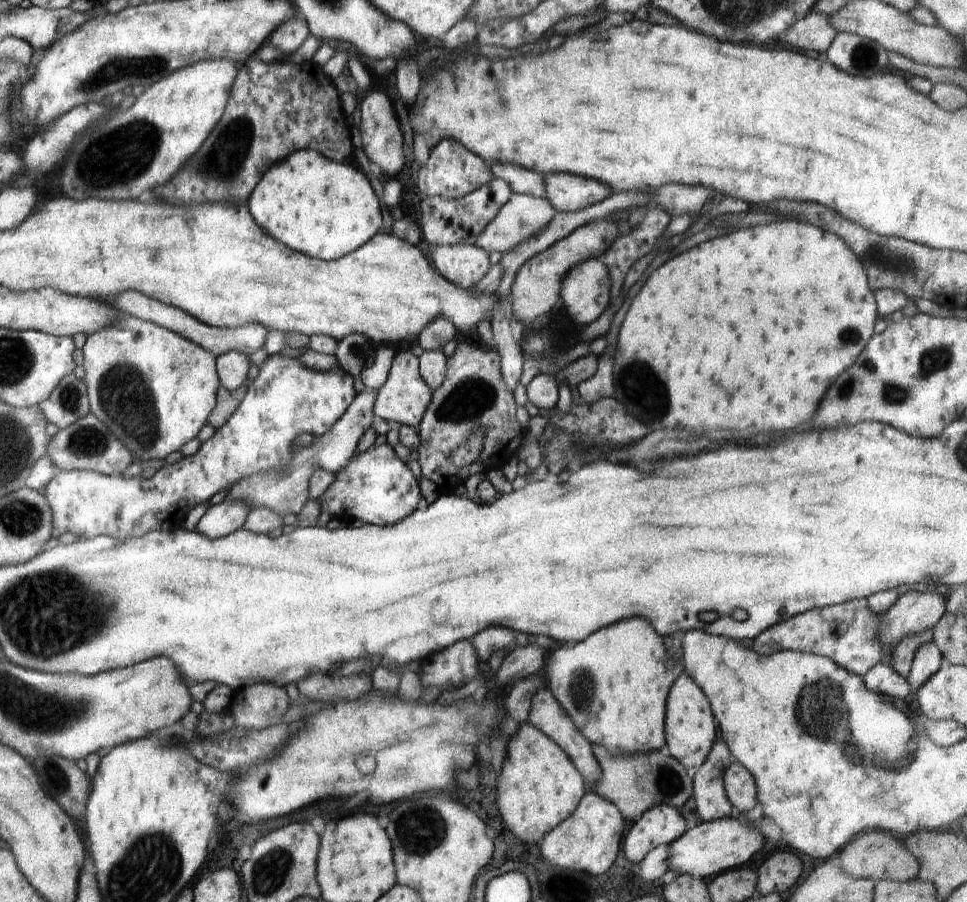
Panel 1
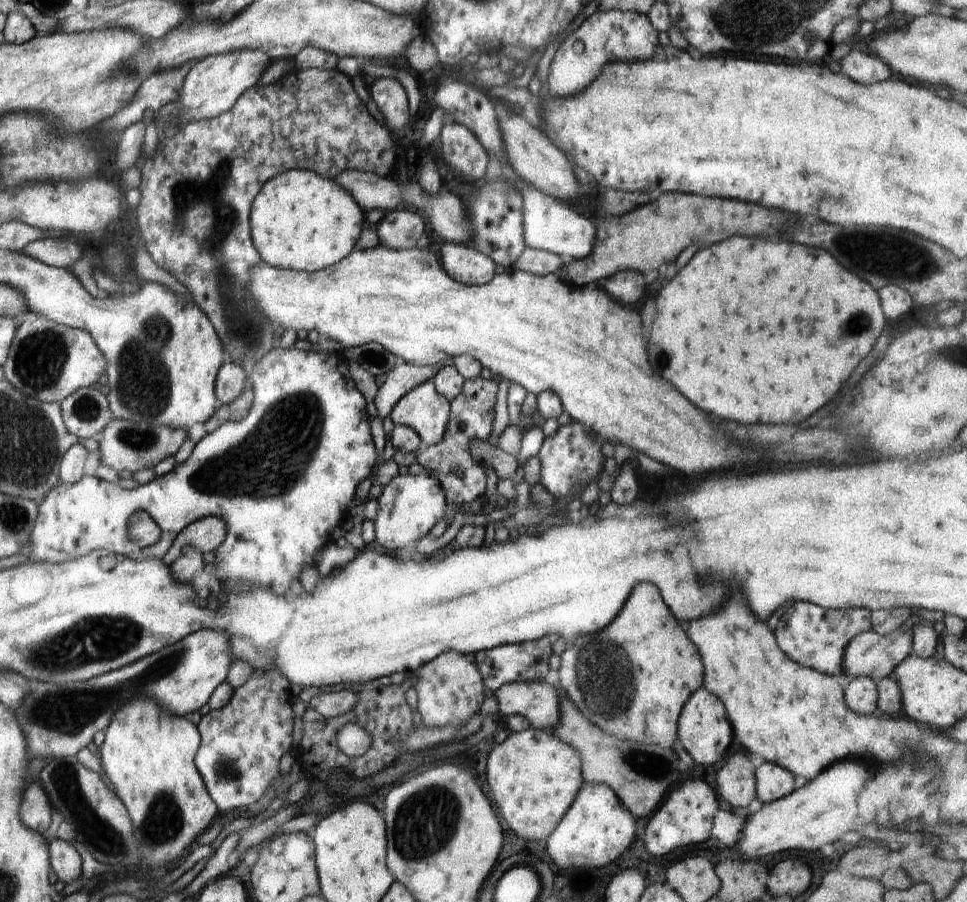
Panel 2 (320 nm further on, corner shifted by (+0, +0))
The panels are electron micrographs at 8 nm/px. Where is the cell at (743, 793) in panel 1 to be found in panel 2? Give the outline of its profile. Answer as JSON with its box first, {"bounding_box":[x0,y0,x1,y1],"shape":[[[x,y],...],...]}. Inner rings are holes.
{"bounding_box":[755,761,794,803],"shape":[[[766,761],[755,770],[757,798],[765,803],[785,797],[794,791],[793,772]]]}

